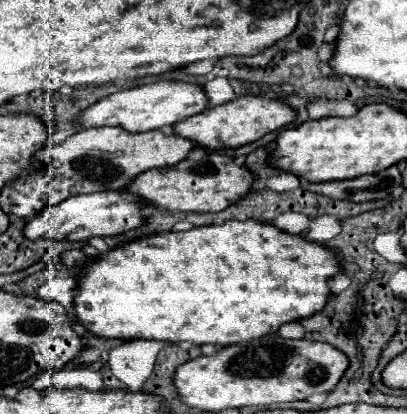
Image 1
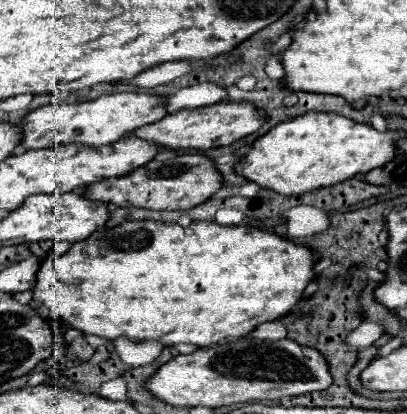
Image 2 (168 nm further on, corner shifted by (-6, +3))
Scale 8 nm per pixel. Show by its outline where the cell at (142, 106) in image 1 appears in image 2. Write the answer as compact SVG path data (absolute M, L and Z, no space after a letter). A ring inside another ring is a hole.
M116 92L82 104L40 106L28 112L18 126L22 128L22 146L26 150L56 148L62 144L102 146L118 142L134 128L158 122L162 116L166 116L166 100L162 96L152 96L144 92Z

